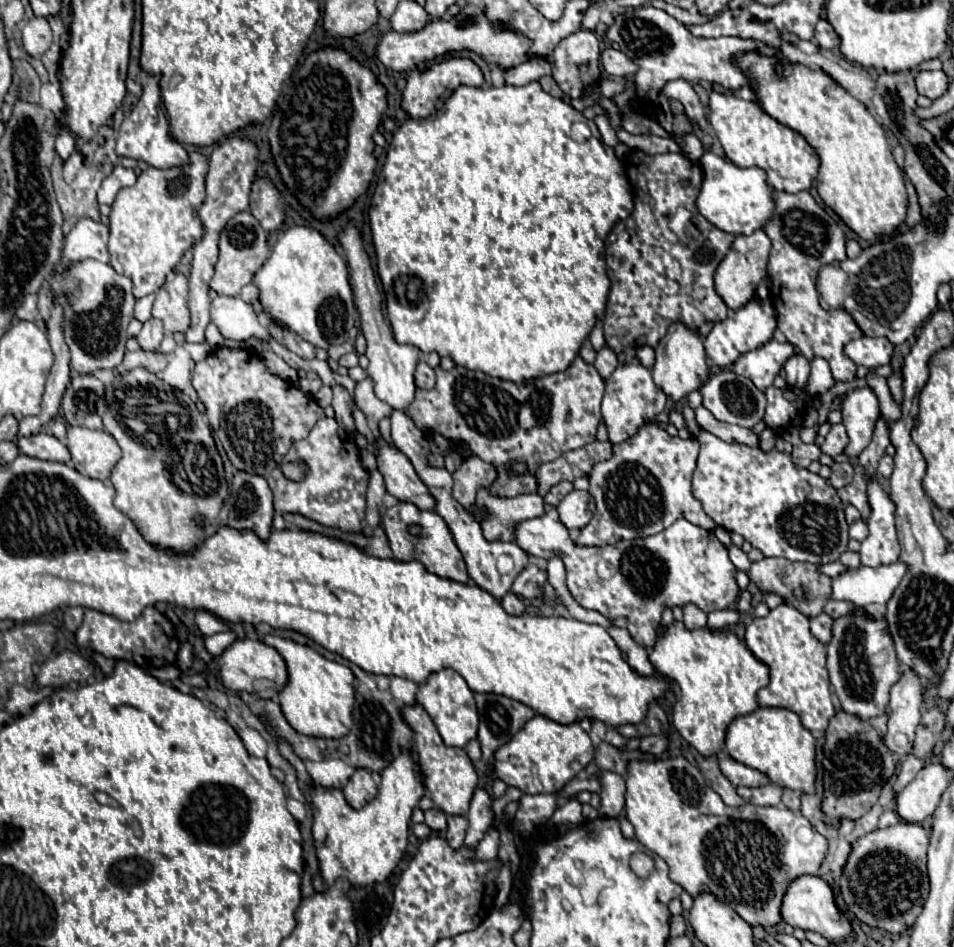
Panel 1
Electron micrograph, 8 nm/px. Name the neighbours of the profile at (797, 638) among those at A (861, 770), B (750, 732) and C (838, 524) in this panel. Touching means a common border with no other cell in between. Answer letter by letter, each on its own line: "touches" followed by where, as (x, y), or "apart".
A: touches (829, 720)
B: touches (792, 712)
C: apart

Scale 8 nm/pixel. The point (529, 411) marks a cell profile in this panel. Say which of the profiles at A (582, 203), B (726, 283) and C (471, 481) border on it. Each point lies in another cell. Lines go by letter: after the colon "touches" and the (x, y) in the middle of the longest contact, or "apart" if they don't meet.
A: touches (512, 380)
B: apart
C: touches (488, 462)

